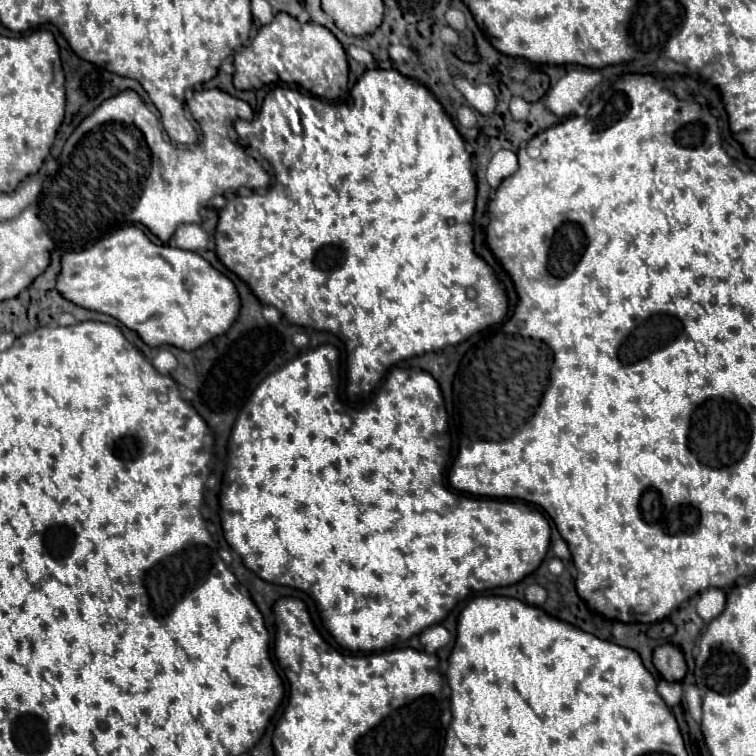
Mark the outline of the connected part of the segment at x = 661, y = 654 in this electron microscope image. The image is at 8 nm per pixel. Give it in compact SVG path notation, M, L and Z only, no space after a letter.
M671 643L659 645L655 649L653 665L665 681L681 681L687 673L687 665L681 649L677 649L677 645L671 645Z

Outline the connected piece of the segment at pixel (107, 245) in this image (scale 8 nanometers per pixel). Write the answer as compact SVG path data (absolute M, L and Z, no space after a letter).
M127 225L111 233L109 237L103 237L89 249L63 253L55 287L67 301L83 309L115 317L151 347L173 345L177 349L193 351L209 339L223 335L239 315L239 295L229 277L213 269L201 255L193 251L153 245L147 235L133 225Z

